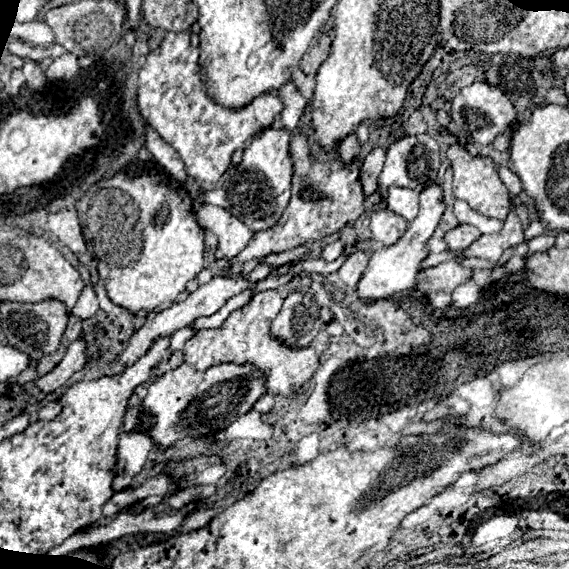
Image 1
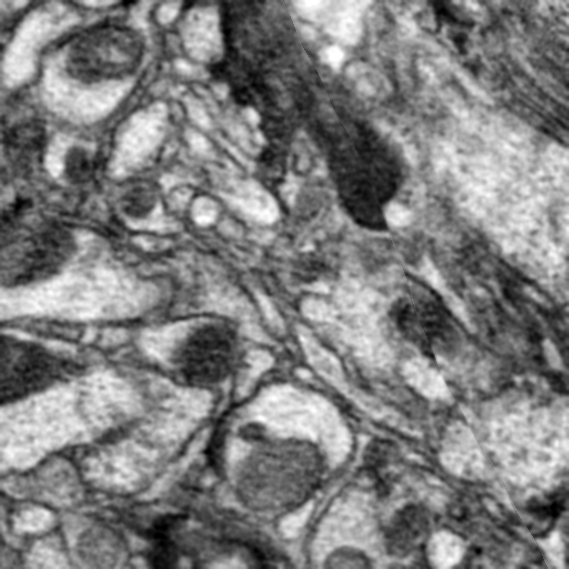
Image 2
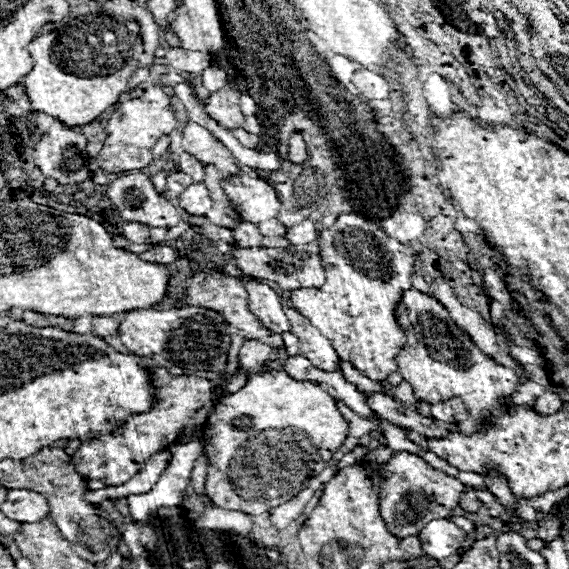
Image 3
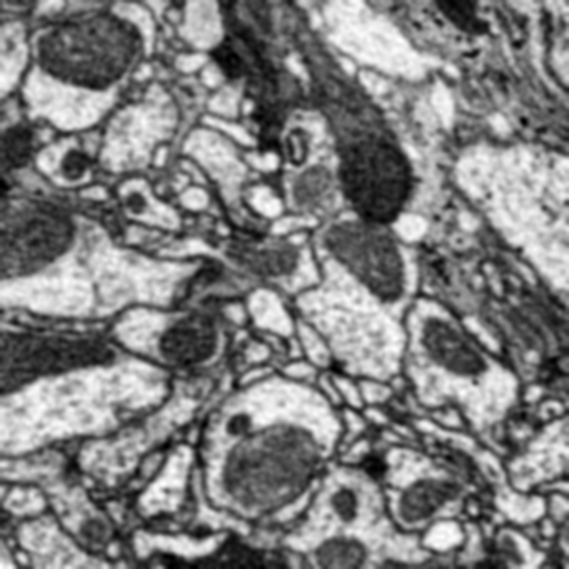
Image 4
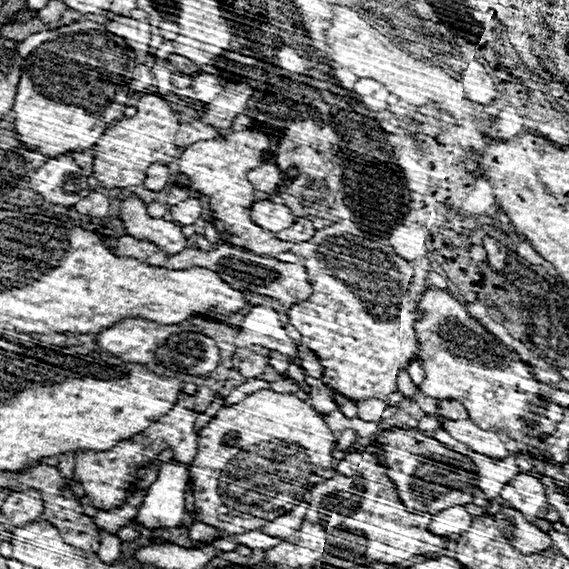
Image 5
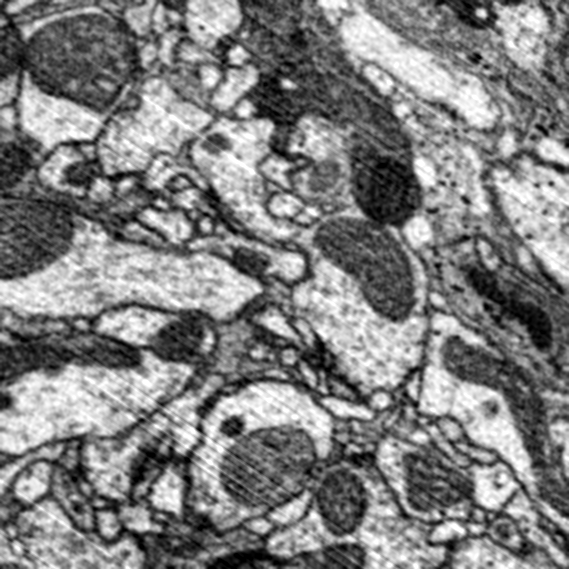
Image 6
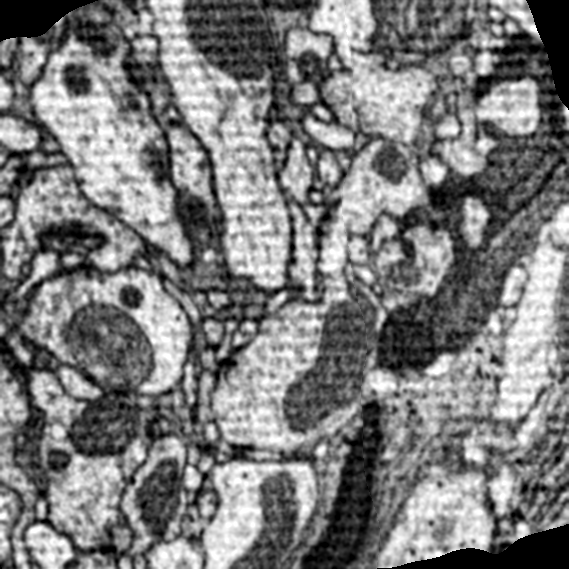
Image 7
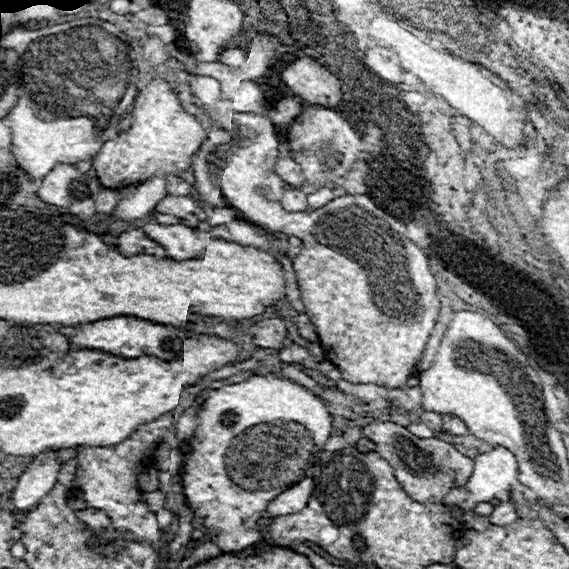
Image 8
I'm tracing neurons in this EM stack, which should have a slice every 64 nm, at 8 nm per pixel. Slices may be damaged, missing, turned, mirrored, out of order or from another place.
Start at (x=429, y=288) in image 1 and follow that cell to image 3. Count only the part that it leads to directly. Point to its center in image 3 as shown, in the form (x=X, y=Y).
(x=224, y=105)

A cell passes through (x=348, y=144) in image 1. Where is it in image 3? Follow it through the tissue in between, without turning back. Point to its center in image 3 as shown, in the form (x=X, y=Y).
(x=161, y=255)

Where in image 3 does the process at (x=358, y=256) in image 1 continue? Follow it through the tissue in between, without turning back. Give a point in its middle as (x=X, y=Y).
(x=271, y=227)

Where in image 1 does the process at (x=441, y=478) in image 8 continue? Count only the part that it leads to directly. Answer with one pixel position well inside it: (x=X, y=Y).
(x=37, y=330)

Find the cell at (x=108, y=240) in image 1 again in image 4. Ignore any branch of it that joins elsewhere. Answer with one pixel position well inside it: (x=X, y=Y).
(x=261, y=445)

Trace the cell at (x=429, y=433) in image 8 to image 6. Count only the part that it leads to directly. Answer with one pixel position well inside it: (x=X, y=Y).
(x=420, y=437)

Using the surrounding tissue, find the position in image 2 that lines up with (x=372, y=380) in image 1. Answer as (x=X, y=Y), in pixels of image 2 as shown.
(x=357, y=184)

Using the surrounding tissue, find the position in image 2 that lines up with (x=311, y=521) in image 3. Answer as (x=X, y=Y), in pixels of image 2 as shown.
(x=316, y=531)

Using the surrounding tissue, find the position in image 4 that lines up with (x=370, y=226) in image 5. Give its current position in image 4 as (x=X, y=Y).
(x=375, y=213)

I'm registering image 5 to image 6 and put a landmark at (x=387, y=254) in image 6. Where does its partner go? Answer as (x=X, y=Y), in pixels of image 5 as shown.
(x=382, y=267)

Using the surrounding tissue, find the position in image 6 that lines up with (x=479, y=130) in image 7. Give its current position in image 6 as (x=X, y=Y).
(x=223, y=51)

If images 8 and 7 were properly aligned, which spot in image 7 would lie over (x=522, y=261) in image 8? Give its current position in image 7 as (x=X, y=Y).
(x=383, y=488)

